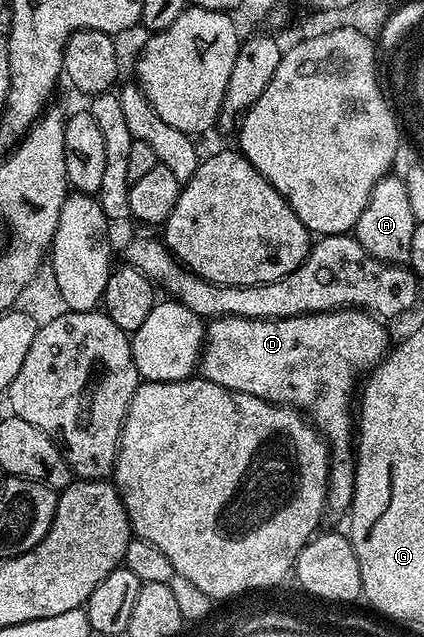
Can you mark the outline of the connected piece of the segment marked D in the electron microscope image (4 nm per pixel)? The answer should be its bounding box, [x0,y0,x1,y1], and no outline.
[201,308,388,515]

